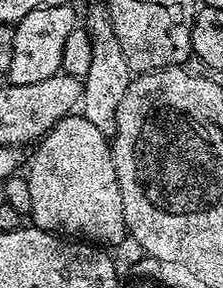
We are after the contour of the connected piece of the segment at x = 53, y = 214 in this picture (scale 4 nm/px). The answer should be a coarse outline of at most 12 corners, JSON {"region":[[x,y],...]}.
{"region":[[71,114],[37,141],[33,227],[128,233],[108,137]]}

